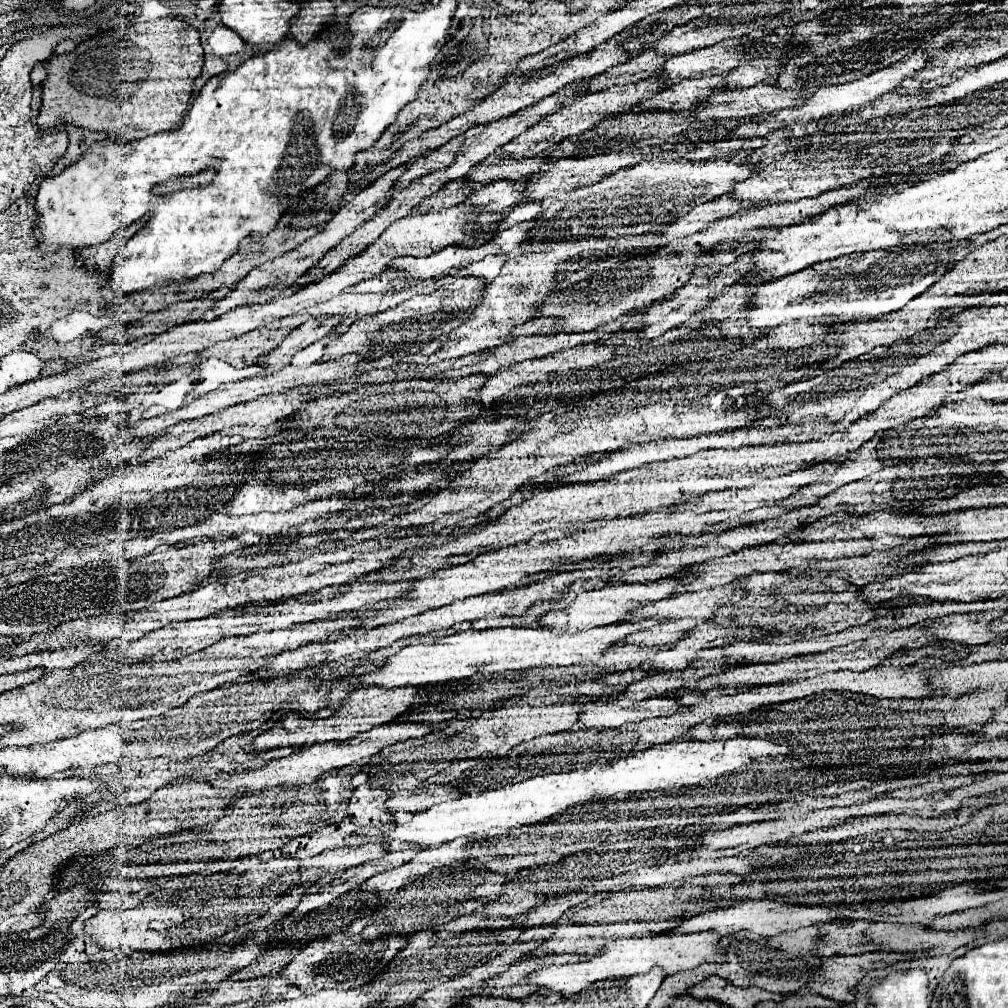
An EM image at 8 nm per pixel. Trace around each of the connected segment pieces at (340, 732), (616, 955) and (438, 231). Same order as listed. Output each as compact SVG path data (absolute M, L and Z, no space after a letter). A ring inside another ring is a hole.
M360 687L350 691L346 699L342 699L342 705L338 711L334 711L326 719L304 719L298 717L296 713L290 713L290 717L280 719L274 723L272 729L266 729L264 733L256 735L250 743L250 751L266 751L274 747L290 747L292 743L306 743L306 741L344 741L354 737L360 731L370 731L376 725L390 723L396 715L406 713L410 705L424 703L426 697L418 697L418 687L394 687L394 689L384 689L384 687Z
M694 933L694 935L678 935L678 937L646 935L646 937L632 937L632 939L618 939L618 941L608 941L604 947L600 947L600 953L592 955L592 959L588 959L588 961L540 967L538 971L526 975L524 979L528 983L546 987L548 991L554 991L554 993L562 995L564 999L568 999L574 993L586 989L594 981L638 975L642 971L648 971L654 965L660 965L664 969L664 975L674 975L678 971L694 969L694 967L698 967L698 963L706 963L706 961L722 963L722 961L726 961L726 957L716 949L718 941L720 941L720 937L714 933Z
M456 205L438 213L424 213L424 215L406 215L404 219L394 221L372 245L368 245L364 251L354 255L352 259L346 261L350 265L348 281L350 285L362 279L376 277L380 271L388 269L392 259L396 257L426 257L432 251L438 251L446 245L460 243L460 245L478 245L486 243L492 239L492 235L498 231L498 223L504 219L500 213L490 213L490 211L462 211L464 207Z

